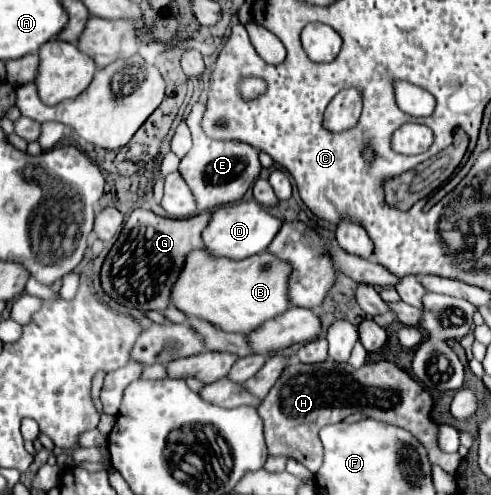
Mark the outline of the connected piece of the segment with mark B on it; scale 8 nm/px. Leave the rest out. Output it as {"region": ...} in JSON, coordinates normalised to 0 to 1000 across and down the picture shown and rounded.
{"region":[[[389,507],[377,523],[377,539],[352,576],[348,612],[381,636],[422,644],[438,661],[483,673],[511,673],[540,648],[572,636],[589,612],[589,556],[585,531],[552,515],[548,507],[523,511],[507,523],[466,527],[458,519],[434,519],[426,507]]]}

